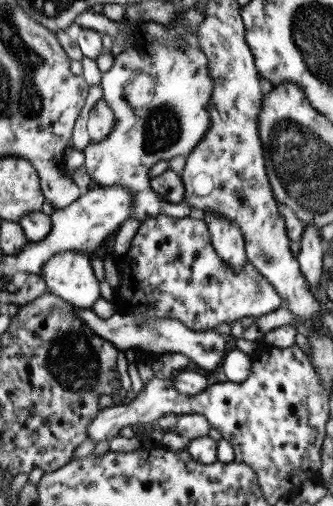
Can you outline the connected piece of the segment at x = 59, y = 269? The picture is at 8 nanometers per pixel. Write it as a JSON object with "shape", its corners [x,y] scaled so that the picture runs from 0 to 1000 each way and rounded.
{"shape":[[[183,498],[183,502],[165,502],[165,506],[144,510],[120,530],[117,549],[135,557],[138,577],[186,589],[219,607],[273,611],[285,593],[303,589],[297,559],[279,543],[264,508],[231,502],[231,498]]]}

